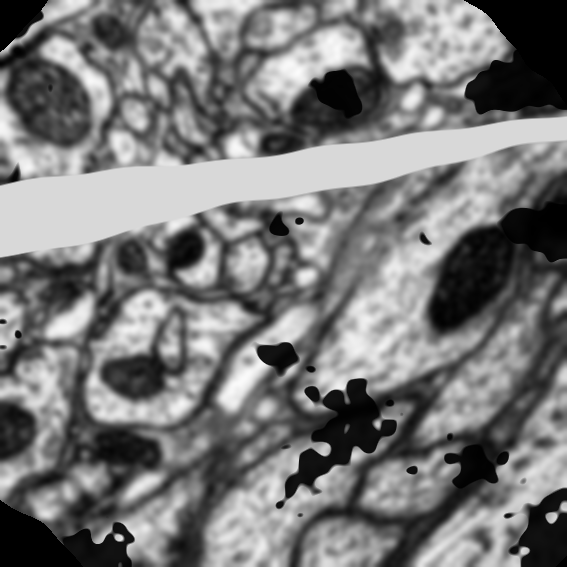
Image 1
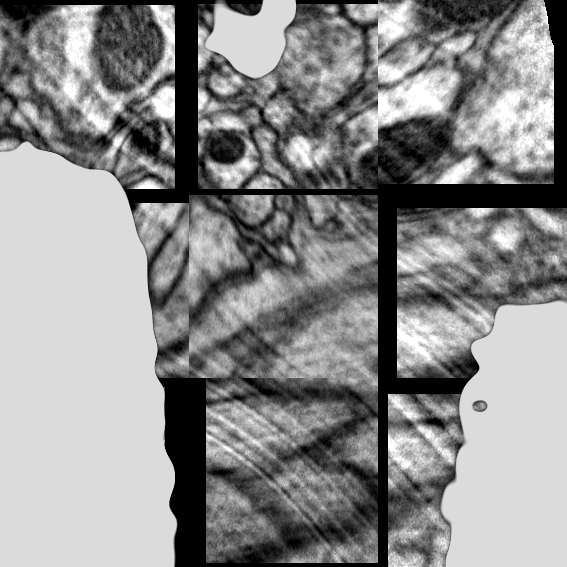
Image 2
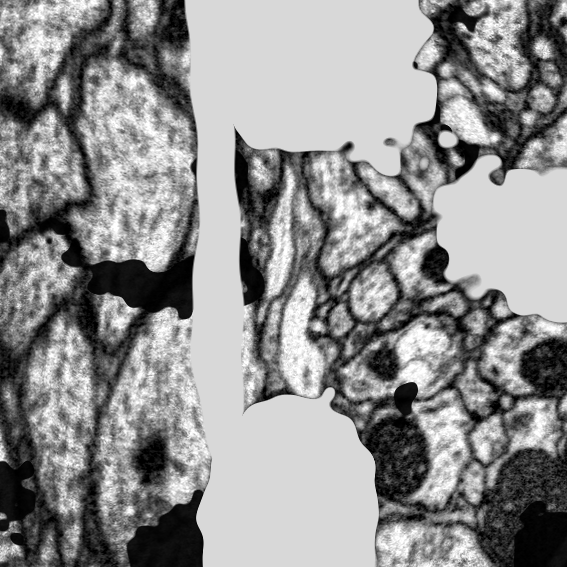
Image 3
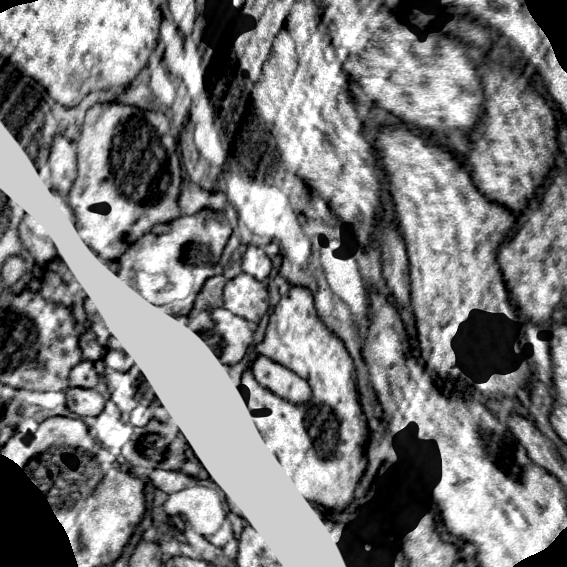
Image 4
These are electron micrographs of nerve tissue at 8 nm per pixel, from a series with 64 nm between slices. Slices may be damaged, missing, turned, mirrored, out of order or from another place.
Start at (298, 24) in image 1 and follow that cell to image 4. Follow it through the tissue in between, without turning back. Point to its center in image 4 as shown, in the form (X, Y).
(34, 234)

